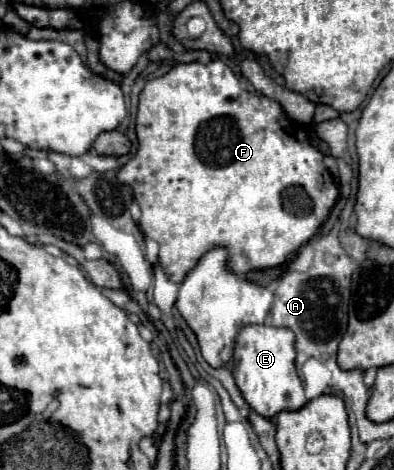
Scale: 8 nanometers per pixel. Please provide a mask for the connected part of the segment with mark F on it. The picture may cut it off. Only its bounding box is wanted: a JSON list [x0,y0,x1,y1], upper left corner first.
[117,59,339,285]

